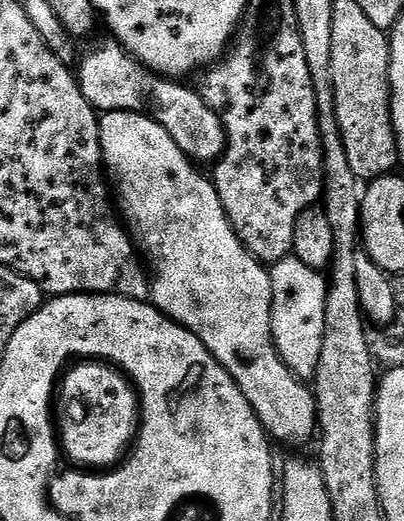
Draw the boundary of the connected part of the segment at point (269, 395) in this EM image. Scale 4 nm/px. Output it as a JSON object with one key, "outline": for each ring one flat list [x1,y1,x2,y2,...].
{"outline":[[112,110,101,115,98,127,100,128,100,144,102,145,102,164,109,181,112,183,121,221,124,223,139,255,148,267,148,274,152,279,150,298,153,305,157,306,173,322,179,322,185,330,191,330,202,341,204,348,208,348,208,352,212,352,212,356,225,368,228,376,232,376,232,380,240,388,240,392,244,392,244,396,248,400,248,404,252,404,260,424,275,443,287,442,290,446,298,446,301,442,308,441,310,437,315,437,318,428,318,409,316,408,313,389,303,379,297,378,284,364,284,360,280,360,280,352,274,346,270,271,257,258,253,258,247,252,244,244,236,236,236,232,220,204,220,196,216,192,213,181,207,175,205,178,204,175,198,174,199,167,191,162,184,152,180,152,180,148,176,148,176,140,172,140,172,136,168,136,166,129,145,113,132,110]]}

